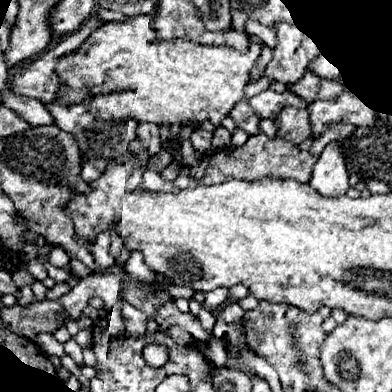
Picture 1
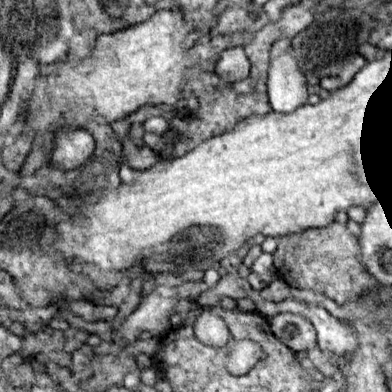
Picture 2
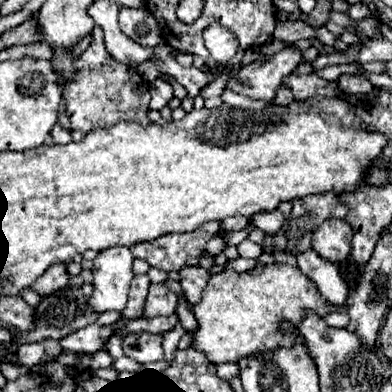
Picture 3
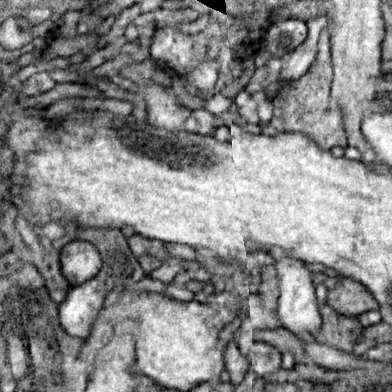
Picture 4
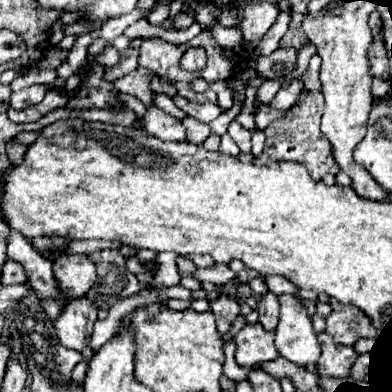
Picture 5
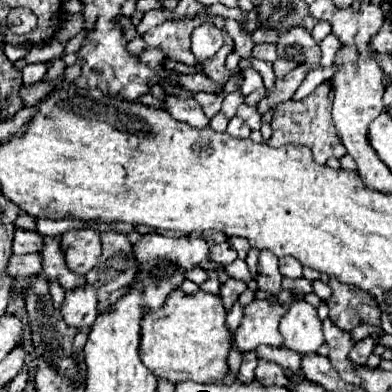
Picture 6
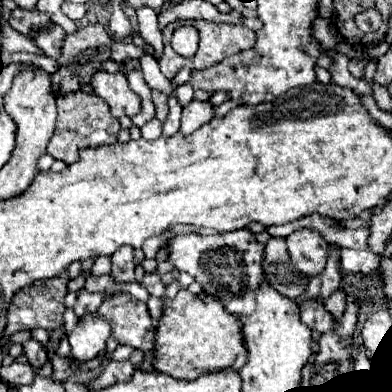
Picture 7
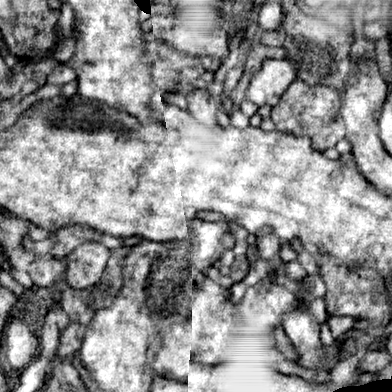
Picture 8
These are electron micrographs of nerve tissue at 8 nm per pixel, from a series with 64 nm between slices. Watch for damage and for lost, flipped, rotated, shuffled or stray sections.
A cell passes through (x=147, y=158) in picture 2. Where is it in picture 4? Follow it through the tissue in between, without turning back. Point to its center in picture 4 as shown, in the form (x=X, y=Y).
(x=139, y=245)

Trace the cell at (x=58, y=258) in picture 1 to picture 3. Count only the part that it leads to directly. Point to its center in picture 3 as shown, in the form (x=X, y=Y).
(x=352, y=84)

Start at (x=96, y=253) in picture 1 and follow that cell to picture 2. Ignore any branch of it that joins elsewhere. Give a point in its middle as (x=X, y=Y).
(x=124, y=310)

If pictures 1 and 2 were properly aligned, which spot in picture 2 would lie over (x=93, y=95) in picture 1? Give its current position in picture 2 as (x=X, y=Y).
(x=50, y=151)

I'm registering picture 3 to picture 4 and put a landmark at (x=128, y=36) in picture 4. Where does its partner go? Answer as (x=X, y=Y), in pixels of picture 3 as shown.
(x=298, y=13)

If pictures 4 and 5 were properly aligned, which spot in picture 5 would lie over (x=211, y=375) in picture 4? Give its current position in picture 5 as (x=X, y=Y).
(x=208, y=384)

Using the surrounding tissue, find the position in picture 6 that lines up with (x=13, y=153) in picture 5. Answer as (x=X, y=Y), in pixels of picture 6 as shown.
(x=22, y=128)

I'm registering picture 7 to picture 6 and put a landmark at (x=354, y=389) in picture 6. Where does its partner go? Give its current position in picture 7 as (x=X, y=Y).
(x=37, y=389)

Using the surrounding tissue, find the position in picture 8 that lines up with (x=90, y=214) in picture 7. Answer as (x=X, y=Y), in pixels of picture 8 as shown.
(x=299, y=201)

